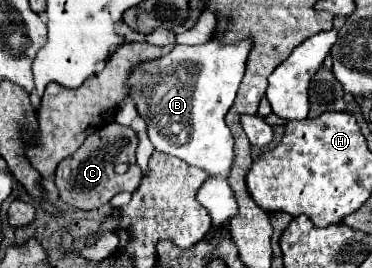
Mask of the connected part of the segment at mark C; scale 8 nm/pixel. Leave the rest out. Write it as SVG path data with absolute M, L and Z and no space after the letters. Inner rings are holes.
M109 123L91 137L67 159L63 159L55 171L55 185L59 189L61 201L79 207L79 209L97 209L121 191L135 191L141 181L141 169L135 163L135 147L137 137L131 127L123 127L117 123ZM127 163L127 173L115 173L115 165Z

